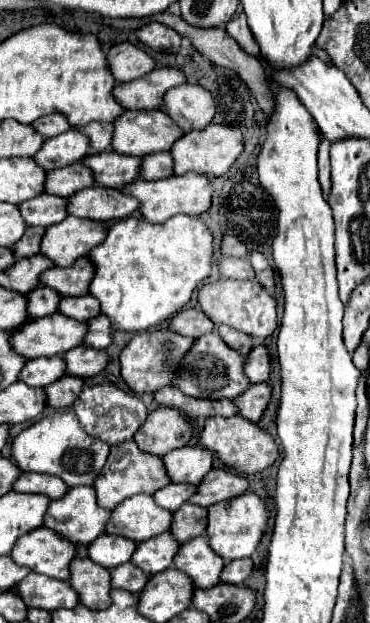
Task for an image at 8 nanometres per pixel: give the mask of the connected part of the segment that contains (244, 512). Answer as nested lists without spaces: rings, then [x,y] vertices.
[[[241,494],[233,500],[225,500],[221,504],[215,504],[209,508],[209,524],[205,534],[209,536],[211,548],[225,560],[235,560],[235,558],[249,558],[257,550],[267,522],[269,522],[269,508],[263,498],[257,494]]]

